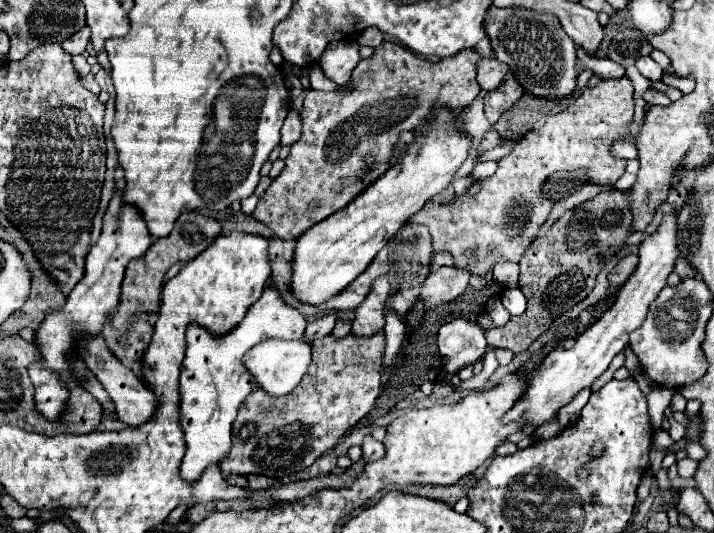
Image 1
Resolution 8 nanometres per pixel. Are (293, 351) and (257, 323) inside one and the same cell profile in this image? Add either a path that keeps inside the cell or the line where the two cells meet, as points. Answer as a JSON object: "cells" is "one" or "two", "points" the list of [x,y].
{"cells":"two","points":[[256,387],[255,377],[244,367],[243,358],[245,354],[259,344],[259,342],[269,338],[290,341],[304,339]]}

